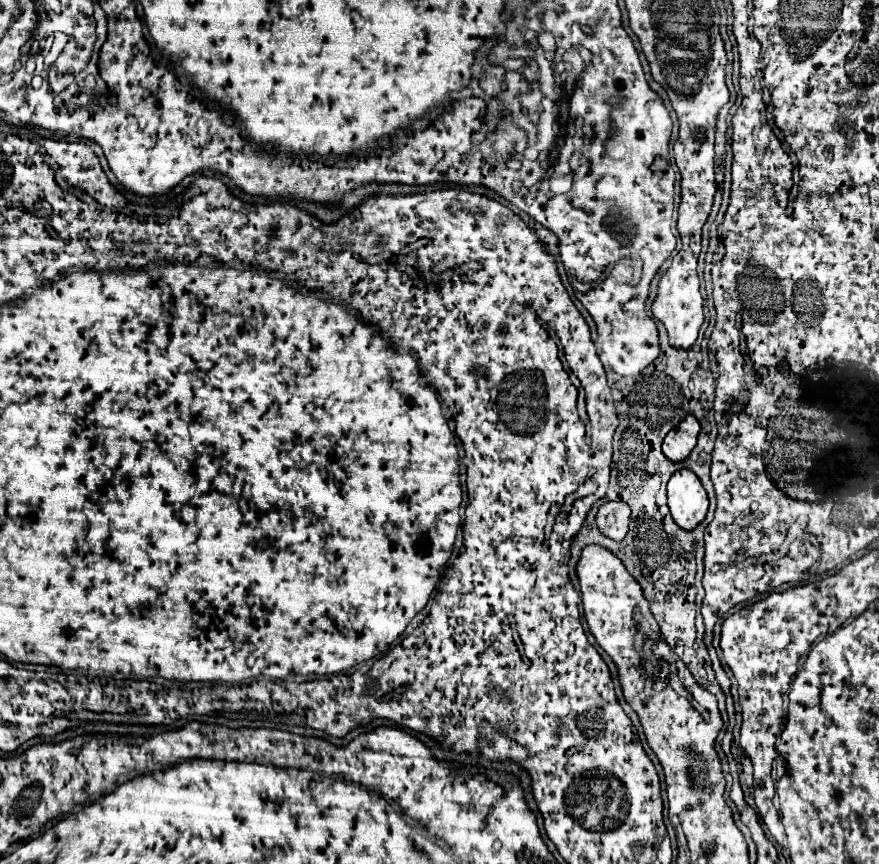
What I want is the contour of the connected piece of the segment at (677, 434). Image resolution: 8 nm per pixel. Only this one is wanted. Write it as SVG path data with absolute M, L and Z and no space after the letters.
M688 415L678 427L674 427L664 443L662 443L662 451L664 455L672 461L672 463L680 463L684 461L692 449L696 447L696 439L700 433L700 423L694 419L694 415Z

